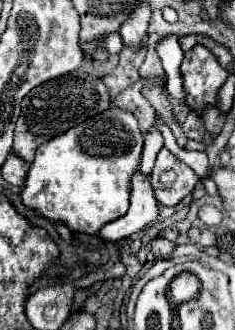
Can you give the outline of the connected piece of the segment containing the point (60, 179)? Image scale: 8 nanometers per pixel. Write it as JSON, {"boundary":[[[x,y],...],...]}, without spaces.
{"boundary":[[[114,108],[106,110],[102,116],[78,124],[38,148],[36,158],[28,170],[26,184],[20,192],[22,202],[38,210],[48,220],[64,222],[72,232],[96,234],[104,224],[126,214],[128,198],[130,198],[130,178],[140,166],[142,144],[144,138],[140,134],[138,122],[130,112],[114,110]]]}

